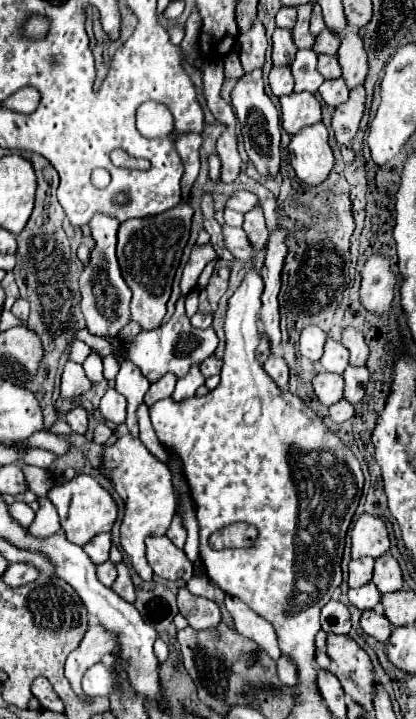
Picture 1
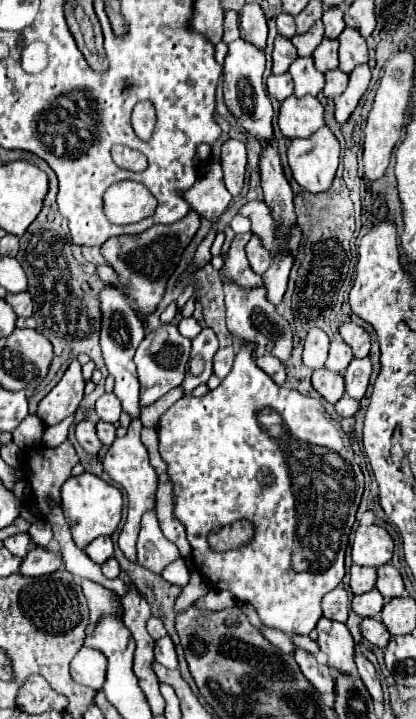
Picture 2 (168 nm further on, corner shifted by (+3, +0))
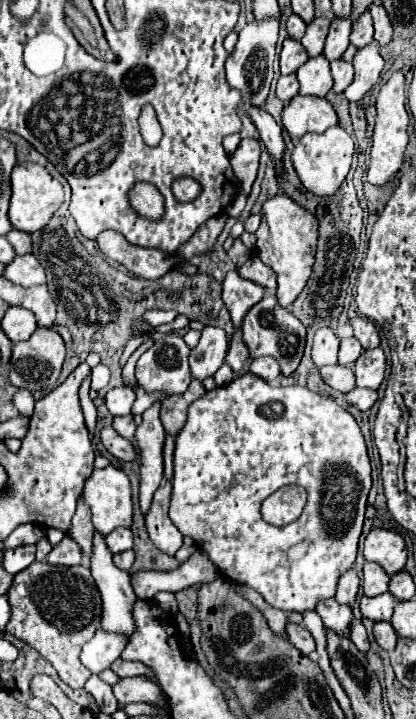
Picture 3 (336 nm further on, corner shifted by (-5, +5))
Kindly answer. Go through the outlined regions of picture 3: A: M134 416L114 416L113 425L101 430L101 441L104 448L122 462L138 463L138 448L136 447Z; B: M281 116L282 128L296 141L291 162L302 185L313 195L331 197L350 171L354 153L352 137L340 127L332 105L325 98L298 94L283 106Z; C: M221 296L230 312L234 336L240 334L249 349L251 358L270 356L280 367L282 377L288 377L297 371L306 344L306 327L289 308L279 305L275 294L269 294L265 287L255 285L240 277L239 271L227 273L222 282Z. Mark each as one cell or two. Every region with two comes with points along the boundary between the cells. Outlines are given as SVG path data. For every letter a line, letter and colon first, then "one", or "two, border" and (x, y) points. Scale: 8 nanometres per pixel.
A: two, border (111, 427), (125, 438), (133, 441)
B: two, border (338, 124), (330, 126), (322, 132), (306, 132), (296, 141)
C: two, border (267, 293), (247, 311), (242, 319), (240, 333)

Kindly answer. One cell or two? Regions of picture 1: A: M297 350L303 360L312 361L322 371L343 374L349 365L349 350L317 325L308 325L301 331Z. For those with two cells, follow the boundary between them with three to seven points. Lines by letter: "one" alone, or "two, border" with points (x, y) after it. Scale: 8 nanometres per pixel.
A: two, border (329, 336), (325, 340), (323, 352), (317, 364)

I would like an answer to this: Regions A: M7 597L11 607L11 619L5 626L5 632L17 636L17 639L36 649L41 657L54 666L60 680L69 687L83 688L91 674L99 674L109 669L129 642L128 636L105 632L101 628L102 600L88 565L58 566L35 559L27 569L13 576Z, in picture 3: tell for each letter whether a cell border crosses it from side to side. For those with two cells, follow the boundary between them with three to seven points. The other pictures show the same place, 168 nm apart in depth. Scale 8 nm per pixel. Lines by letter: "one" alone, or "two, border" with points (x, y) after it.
A: two, border (100, 628), (81, 647), (79, 655), (79, 660), (91, 673)

